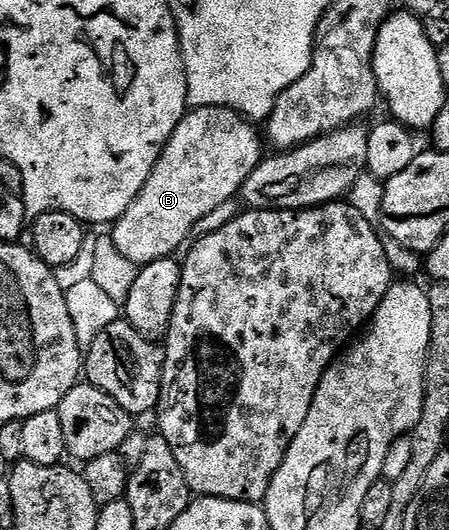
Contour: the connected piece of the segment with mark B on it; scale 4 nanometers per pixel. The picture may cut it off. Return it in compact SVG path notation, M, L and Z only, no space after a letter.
M194 108L191 109L182 118L182 122L178 122L178 126L174 130L174 134L170 138L170 142L162 150L162 154L158 158L158 162L154 166L154 170L150 174L150 178L146 182L146 186L142 186L142 190L138 194L138 198L126 210L126 214L122 214L119 220L115 221L114 227L111 229L110 235L114 246L118 246L118 252L122 254L130 262L134 262L137 266L143 266L154 262L155 260L167 260L178 250L180 246L186 243L188 235L194 229L194 224L200 218L205 218L206 214L210 214L226 202L227 200L237 199L240 187L246 182L246 178L250 178L250 174L257 166L260 165L262 153L260 153L260 140L262 144L262 136L256 133L257 125L253 121L243 117L239 112L230 110L229 108Z

